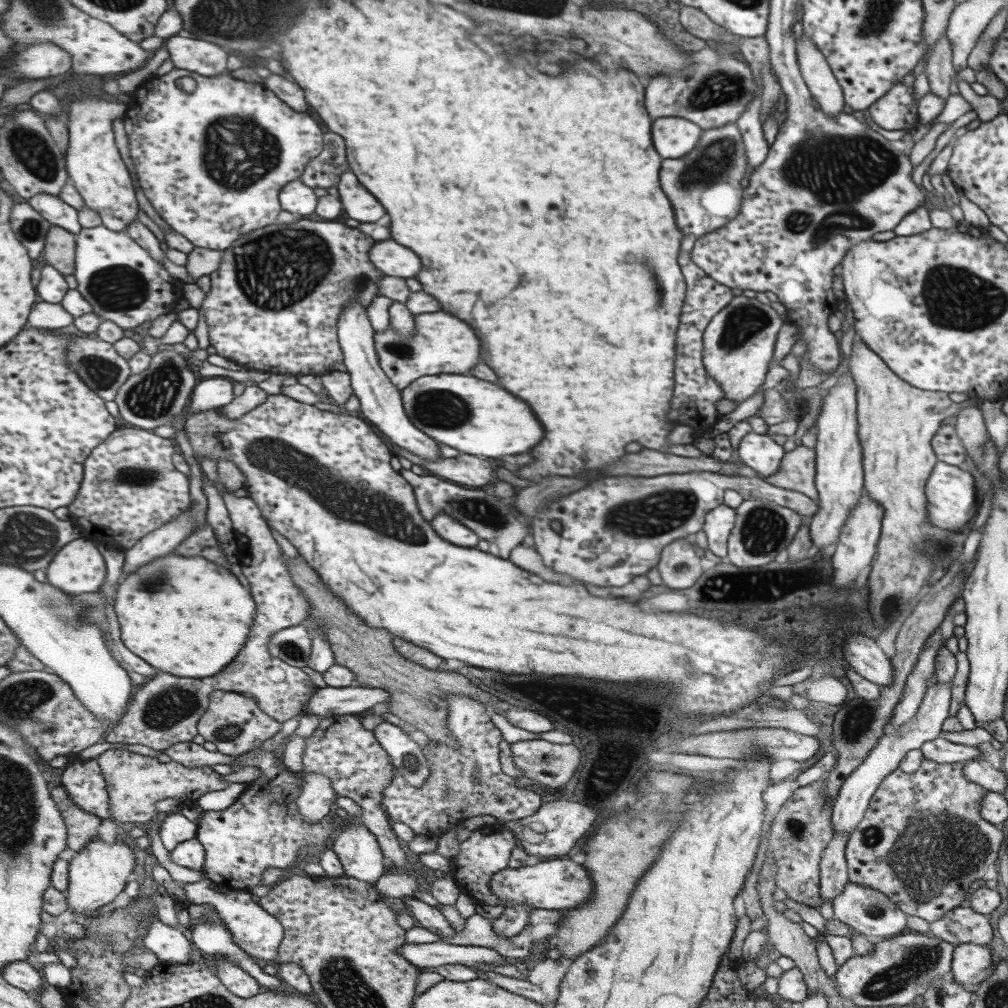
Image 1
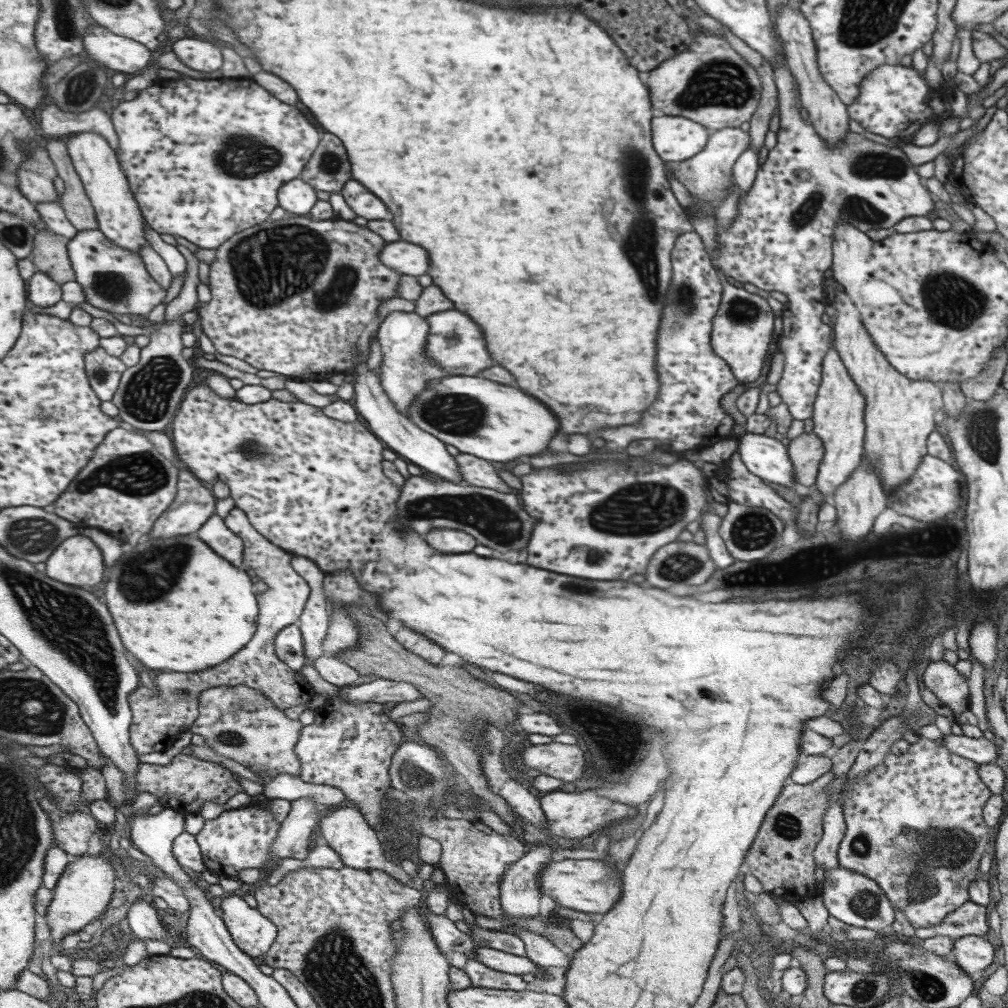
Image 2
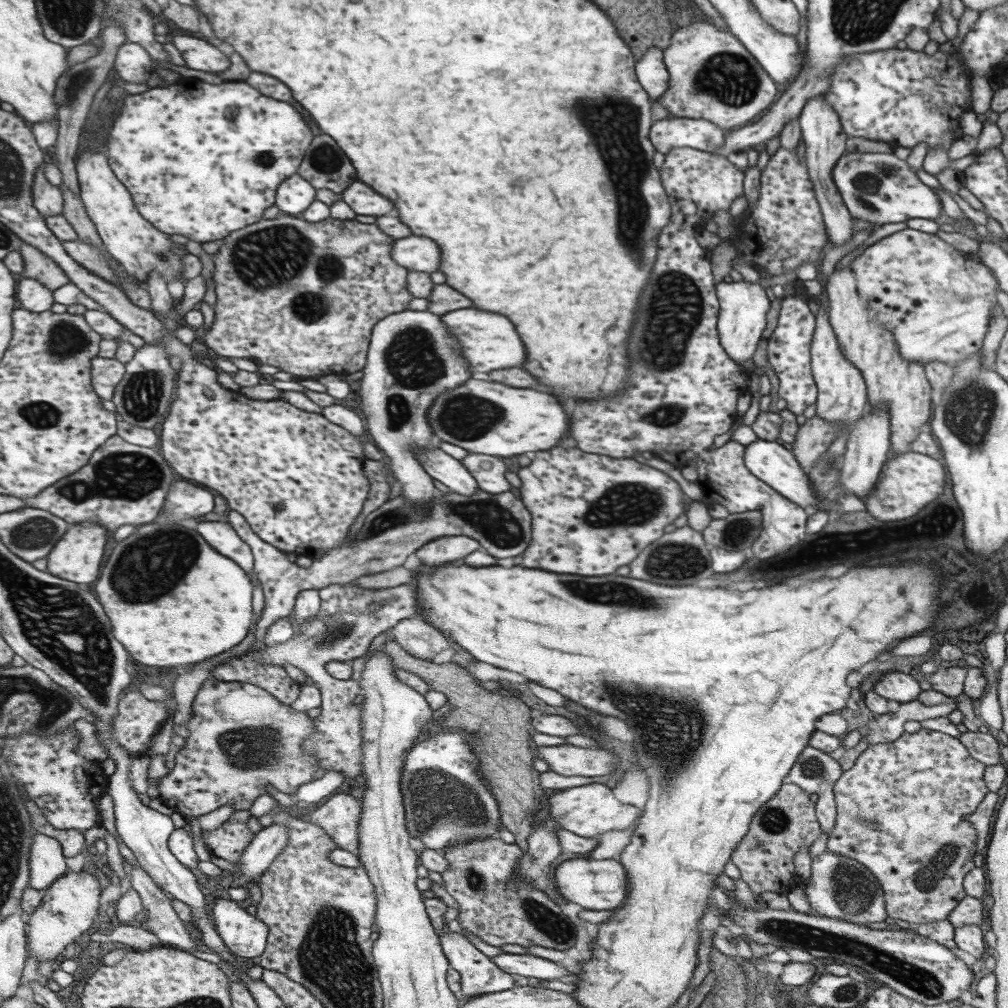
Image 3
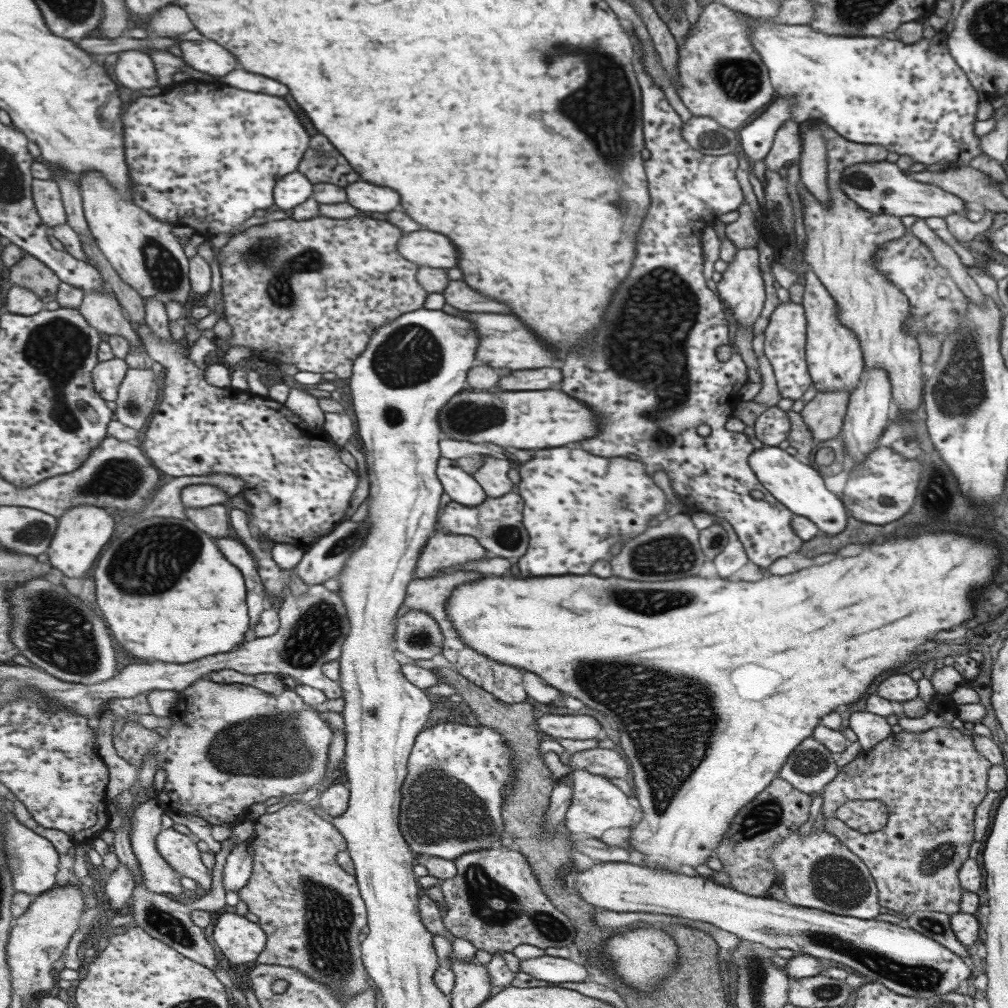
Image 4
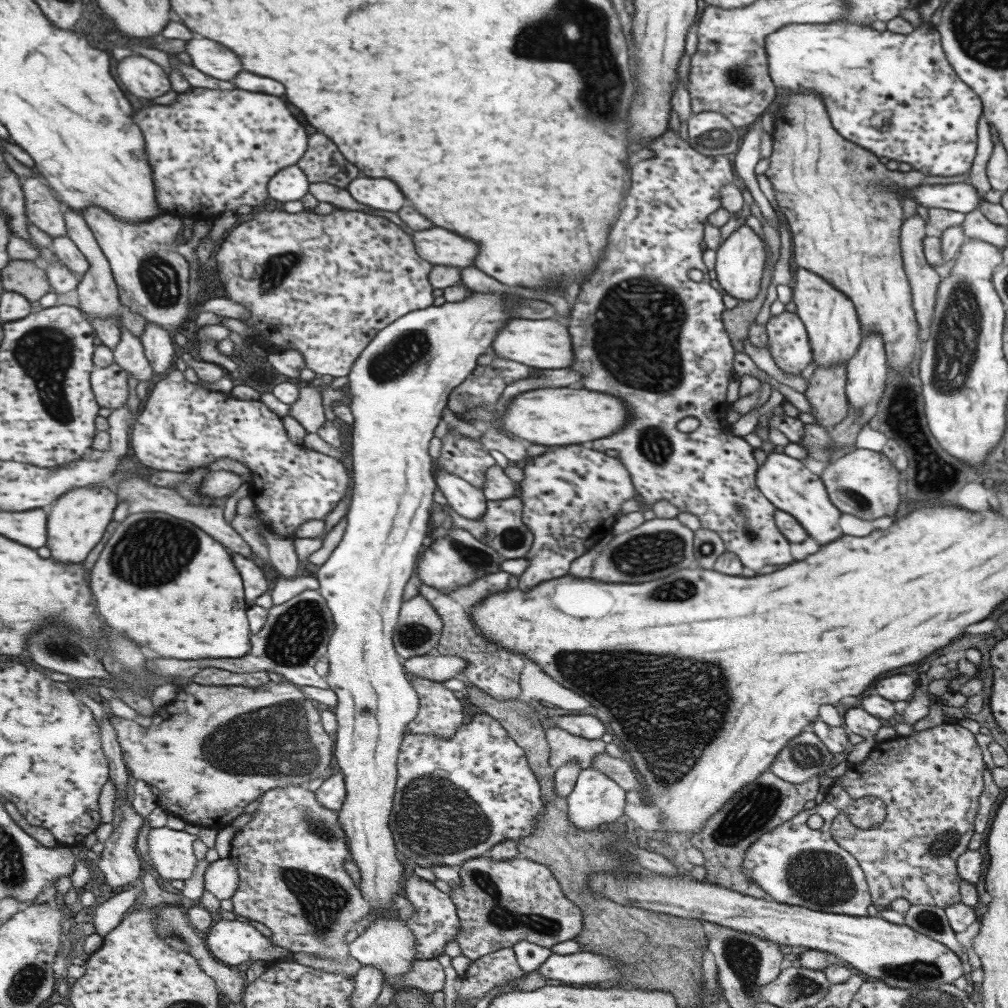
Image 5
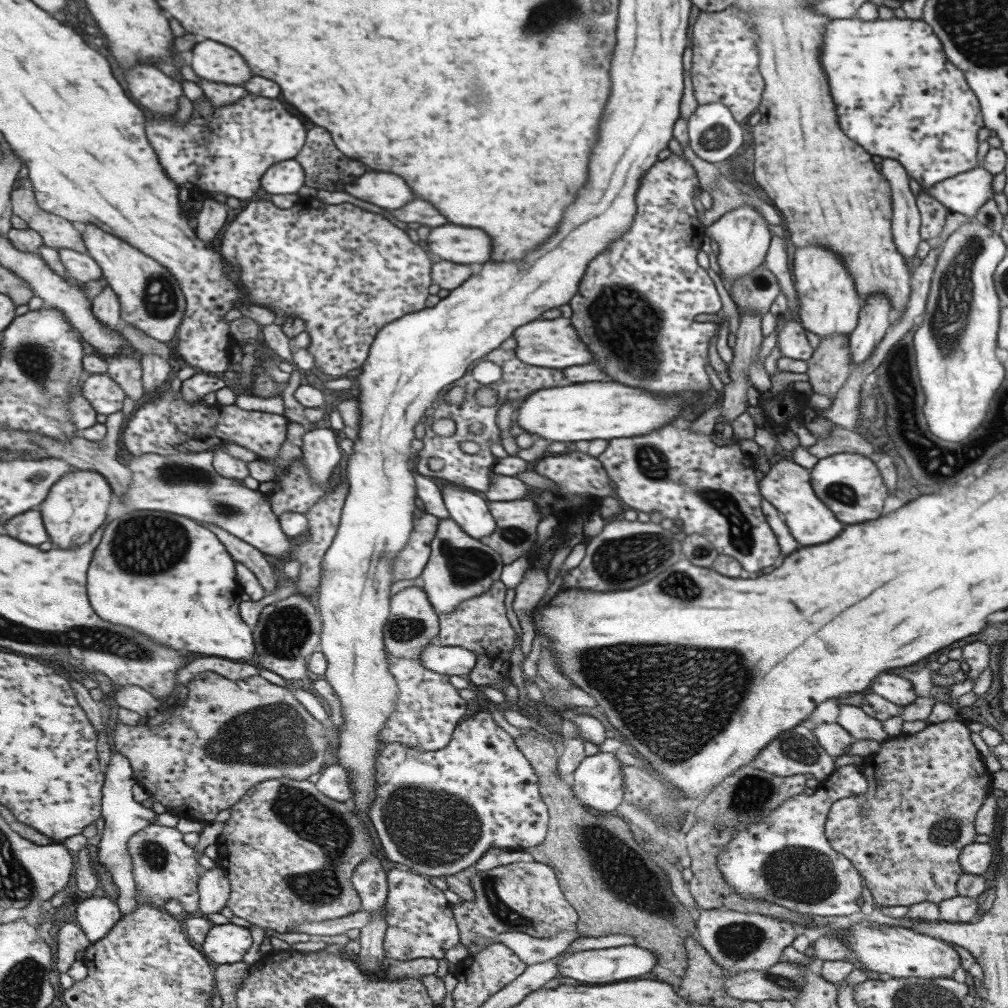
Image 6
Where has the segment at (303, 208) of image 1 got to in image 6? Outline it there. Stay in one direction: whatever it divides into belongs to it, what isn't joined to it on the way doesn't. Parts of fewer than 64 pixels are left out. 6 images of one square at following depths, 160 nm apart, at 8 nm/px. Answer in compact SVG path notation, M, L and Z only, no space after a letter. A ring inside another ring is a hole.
M295 159L271 166L262 178L262 188L270 194L297 194L306 185L306 172Z

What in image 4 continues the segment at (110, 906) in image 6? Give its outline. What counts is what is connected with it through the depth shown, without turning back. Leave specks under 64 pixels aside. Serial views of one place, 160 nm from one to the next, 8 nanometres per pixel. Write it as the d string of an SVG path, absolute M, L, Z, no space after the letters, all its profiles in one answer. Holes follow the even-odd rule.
M158 801L144 805L140 804L132 808L125 816L123 811L115 811L111 815L109 829L113 832L121 830L126 826L126 818L130 818L130 839L132 842L132 849L136 854L136 858L140 862L142 872L144 874L144 883L149 890L156 893L170 893L172 895L183 894L185 888L181 884L181 874L175 870L173 866L169 866L169 862L161 856L160 850L157 848L157 837L160 836L161 831L164 829L164 811L165 807Z

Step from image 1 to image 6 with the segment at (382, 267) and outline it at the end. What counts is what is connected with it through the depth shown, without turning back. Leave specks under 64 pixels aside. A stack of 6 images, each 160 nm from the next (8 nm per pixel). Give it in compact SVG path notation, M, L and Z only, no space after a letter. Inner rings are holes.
M445 224L431 229L425 238L425 244L427 250L439 260L457 264L478 267L491 256L491 244L485 232L455 224Z

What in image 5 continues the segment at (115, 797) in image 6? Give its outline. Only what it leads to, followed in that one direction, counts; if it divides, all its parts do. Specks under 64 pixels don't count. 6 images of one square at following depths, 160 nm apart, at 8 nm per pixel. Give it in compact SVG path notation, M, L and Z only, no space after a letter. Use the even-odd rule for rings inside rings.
M124 802L120 806L122 812L122 821L120 826L114 826L115 833L112 833L104 842L104 849L100 855L97 864L103 872L106 882L113 888L121 888L121 886L129 886L139 880L141 872L143 872L143 864L141 864L140 854L137 854L138 836L145 825L155 828L167 826L169 820L169 811L158 806L150 816L141 816L134 808L132 803Z

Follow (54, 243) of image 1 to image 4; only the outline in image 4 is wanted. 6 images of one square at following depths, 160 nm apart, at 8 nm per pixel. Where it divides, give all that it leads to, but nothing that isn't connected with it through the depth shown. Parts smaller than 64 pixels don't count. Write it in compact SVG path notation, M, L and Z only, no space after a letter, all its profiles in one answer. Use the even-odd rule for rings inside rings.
M29 253L9 271L9 280L14 285L30 288L41 298L57 295L62 283L54 270Z

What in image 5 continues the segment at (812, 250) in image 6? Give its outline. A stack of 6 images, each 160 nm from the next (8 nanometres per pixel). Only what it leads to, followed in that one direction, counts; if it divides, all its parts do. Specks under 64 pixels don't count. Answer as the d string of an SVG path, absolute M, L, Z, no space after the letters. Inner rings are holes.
M804 267L794 272L795 286L792 289L792 301L795 304L795 314L801 319L806 335L808 336L812 361L815 366L837 366L845 363L856 353L860 341L863 340L863 332L851 299L841 290L821 278L819 274L813 274Z

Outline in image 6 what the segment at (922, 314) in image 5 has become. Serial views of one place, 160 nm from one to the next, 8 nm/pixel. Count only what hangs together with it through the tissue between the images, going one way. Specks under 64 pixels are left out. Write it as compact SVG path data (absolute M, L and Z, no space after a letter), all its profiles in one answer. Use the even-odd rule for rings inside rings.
M881 159L881 174L888 179L892 187L892 222L890 231L895 240L896 249L908 258L908 266L915 270L918 264L916 248L921 241L919 238L920 214L916 207L913 194L907 185L908 174L895 161Z

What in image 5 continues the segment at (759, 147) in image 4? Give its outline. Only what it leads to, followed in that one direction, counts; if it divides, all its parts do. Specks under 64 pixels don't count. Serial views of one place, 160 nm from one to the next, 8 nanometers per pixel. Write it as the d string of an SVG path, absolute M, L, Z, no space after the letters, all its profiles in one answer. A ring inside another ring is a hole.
M755 124L754 127L747 129L745 138L741 141L741 150L738 150L737 154L733 155L733 166L736 167L738 180L743 180L748 189L752 197L751 201L757 204L762 216L778 232L775 212L763 193L759 191L757 181L755 180L756 165L760 162L759 142L761 142L761 131L759 124Z

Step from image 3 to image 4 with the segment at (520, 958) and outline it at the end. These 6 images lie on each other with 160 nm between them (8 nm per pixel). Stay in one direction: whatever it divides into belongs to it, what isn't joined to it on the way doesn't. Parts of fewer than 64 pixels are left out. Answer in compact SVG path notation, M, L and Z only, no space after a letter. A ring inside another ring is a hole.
M543 955L537 958L519 960L519 972L525 972L537 980L550 984L559 982L583 982L587 970L567 958Z

